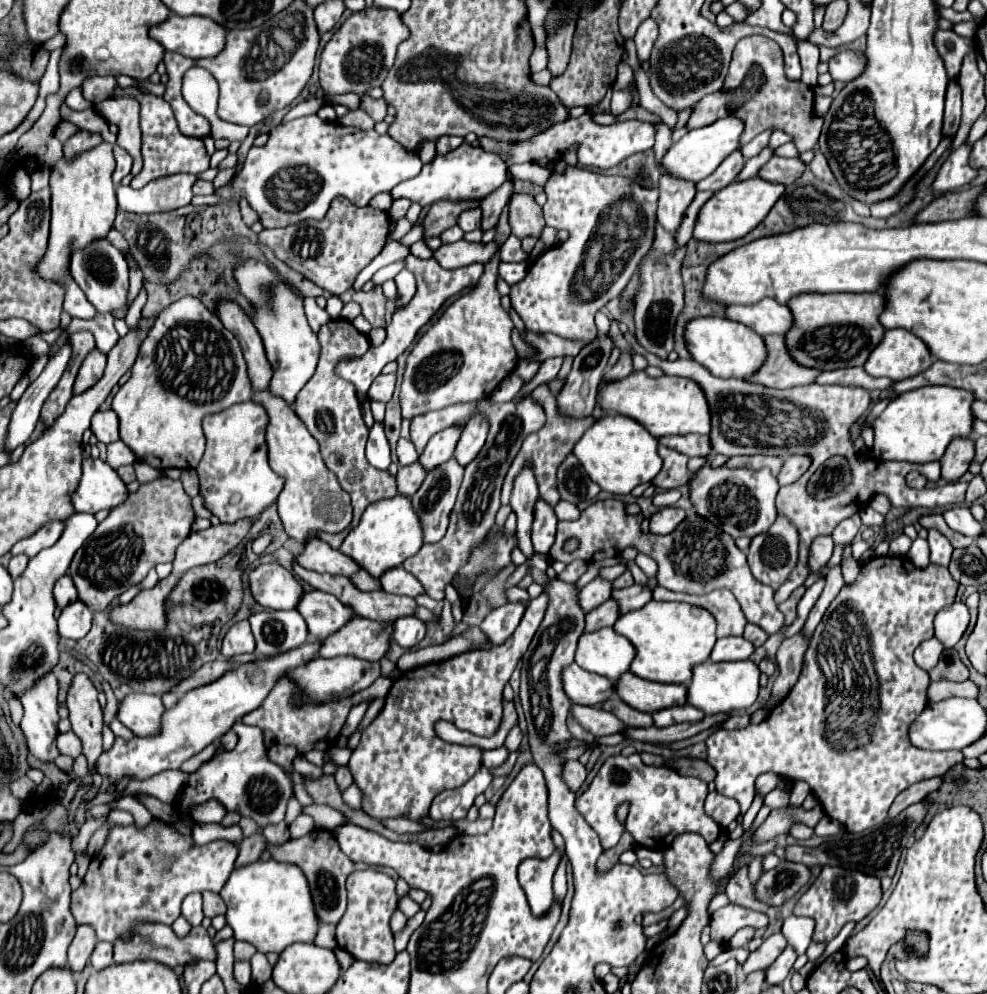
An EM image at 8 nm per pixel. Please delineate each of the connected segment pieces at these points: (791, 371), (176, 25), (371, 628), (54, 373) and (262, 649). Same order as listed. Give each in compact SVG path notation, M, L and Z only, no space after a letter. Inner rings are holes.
M780 334L764 336L764 344L766 344L766 360L752 374L750 382L762 384L766 388L792 388L812 384L814 378L820 374L818 370L794 364L794 360L786 356L786 344L782 344Z
M174 16L150 28L148 36L168 52L178 52L188 58L206 58L222 52L226 30L204 16Z
M360 616L352 618L340 630L322 640L318 656L334 658L342 654L352 654L364 660L378 662L388 652L392 628L382 632L382 624L374 624L372 620L362 620Z
M70 344L64 346L54 358L50 358L48 366L44 368L44 372L38 376L38 380L34 380L28 390L24 392L24 396L18 400L10 424L8 424L8 434L6 434L6 444L4 444L4 452L14 452L20 444L26 444L30 434L34 432L34 426L38 422L40 416L40 408L46 400L46 396L54 390L54 386L58 384L66 364L70 360Z
M296 610L258 612L250 618L256 652L264 656L278 656L282 652L302 646L308 638L308 628Z

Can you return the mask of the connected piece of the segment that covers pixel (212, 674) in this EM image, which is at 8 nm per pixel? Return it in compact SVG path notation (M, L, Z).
M218 658L210 664L204 664L198 672L194 672L194 676L190 676L190 680L184 680L182 684L178 684L178 688L174 688L174 692L178 696L184 696L186 692L198 688L198 686L204 686L204 684L210 684L214 680L218 680L220 676L224 676L228 670L232 670L234 664L226 658Z

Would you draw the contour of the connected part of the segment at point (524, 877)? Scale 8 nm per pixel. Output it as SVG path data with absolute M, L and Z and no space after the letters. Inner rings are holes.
M558 850L546 858L528 858L518 868L520 886L526 892L534 916L544 916L552 904L552 876L558 866Z

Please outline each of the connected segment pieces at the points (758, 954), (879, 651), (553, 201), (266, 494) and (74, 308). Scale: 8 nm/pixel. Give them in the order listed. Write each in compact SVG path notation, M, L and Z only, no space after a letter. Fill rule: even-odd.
M782 932L768 936L756 952L750 952L746 964L742 966L744 976L754 972L754 970L766 970L784 952L784 948L786 948L786 938Z
M896 556L872 558L866 562L858 578L840 590L822 622L816 626L804 656L802 674L788 696L776 704L760 724L750 724L742 730L718 730L706 740L706 761L716 768L716 790L738 800L742 812L746 812L754 800L754 780L762 772L774 772L788 778L792 784L804 780L810 784L812 792L820 792L824 812L838 820L846 832L856 834L884 824L896 794L920 780L942 776L954 764L962 762L960 750L922 752L906 740L912 720L928 704L926 688L930 682L928 672L916 666L912 652L922 640L934 636L932 620L938 610L954 602L956 588L958 582L950 576L948 568L936 564L918 568L908 558ZM828 640L834 640L832 686L828 686L828 678L816 658L818 646Z
M568 166L564 174L552 172L544 192L547 196L543 206L546 225L556 226L556 230L568 230L570 238L562 246L544 252L528 268L526 278L512 286L512 306L524 320L526 328L536 334L552 332L562 338L588 342L598 334L594 314L626 288L636 274L642 256L646 256L650 240L654 240L658 196L654 190L646 190L630 178L606 176L578 166ZM618 204L626 210L614 210ZM622 212L634 212L632 216L636 220L630 222L632 218ZM602 220L612 220L610 228L620 230L598 230ZM586 260L594 260L594 274L588 278L584 274ZM580 270L582 276L580 282L576 282Z
M250 400L202 420L206 452L196 468L200 478L200 496L204 500L204 508L208 508L222 524L234 524L244 518L258 520L260 514L276 502L284 488L284 478L268 466L264 438L266 424L266 410L260 404L250 404Z
M102 142L78 156L66 158L62 156L52 168L50 168L50 196L52 196L52 228L50 228L50 242L48 242L48 254L38 264L38 274L48 280L56 280L66 288L66 300L64 310L72 318L94 318L96 310L86 300L84 292L70 280L70 252L74 248L84 248L90 240L106 238L106 234L112 228L112 222L116 218L116 186L112 182L114 172L114 156L112 146L108 142Z

